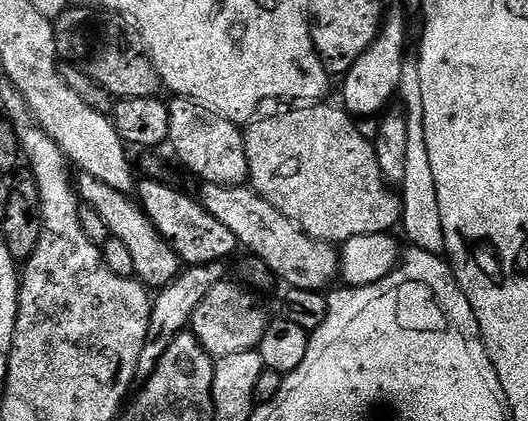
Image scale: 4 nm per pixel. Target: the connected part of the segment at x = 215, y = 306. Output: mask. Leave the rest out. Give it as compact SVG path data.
M220 281L193 312L191 332L214 359L257 349L263 339L263 331L271 320L270 314L265 314L264 307L253 298L256 296L248 288L240 284L232 285L231 281Z

